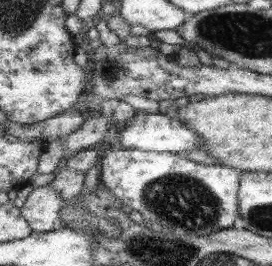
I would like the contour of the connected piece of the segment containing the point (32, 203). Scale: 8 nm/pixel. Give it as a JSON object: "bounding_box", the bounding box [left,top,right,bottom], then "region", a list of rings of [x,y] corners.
{"bounding_box":[20,183,66,232],"region":[[[49,183],[34,188],[20,209],[34,231],[50,232],[63,227],[60,208],[66,201],[60,196],[57,188]]]}

